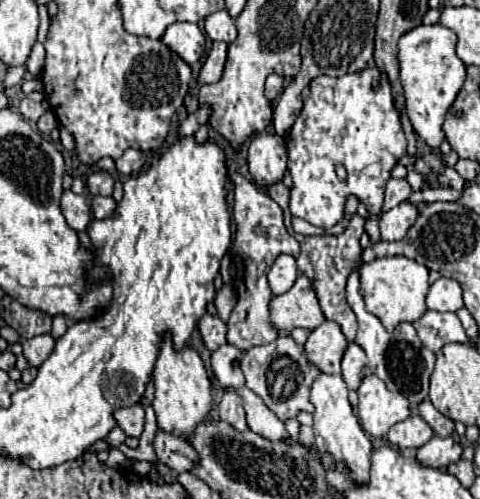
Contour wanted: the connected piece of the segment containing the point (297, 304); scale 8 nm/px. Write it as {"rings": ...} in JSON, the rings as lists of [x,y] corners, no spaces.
{"rings":[[[299,275],[295,285],[283,293],[273,297],[271,305],[271,317],[273,325],[277,329],[295,329],[295,327],[305,327],[305,329],[315,329],[325,321],[325,315],[319,307],[313,281],[307,275]]]}

